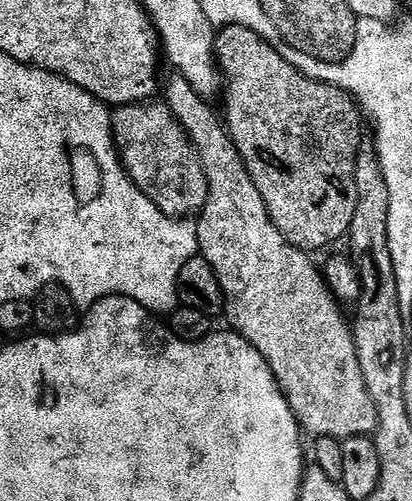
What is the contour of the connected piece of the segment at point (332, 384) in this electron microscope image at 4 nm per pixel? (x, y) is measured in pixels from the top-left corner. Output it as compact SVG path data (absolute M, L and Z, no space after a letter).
M175 75L173 79L164 96L164 103L189 136L207 178L208 202L202 207L196 220L198 251L208 262L208 266L212 266L222 293L226 295L224 320L266 359L282 397L298 419L298 427L303 433L311 432L311 437L314 438L330 436L338 441L350 436L370 436L377 425L376 408L368 398L364 376L360 374L354 334L347 321L345 324L338 317L338 312L330 301L331 293L319 269L318 272L314 269L314 264L310 261L313 259L307 253L289 244L280 230L276 230L264 206L264 198L260 198L260 190L256 190L256 182L252 182L230 133L226 131L223 117L219 113L217 116L206 105L207 97L192 87L183 76Z

